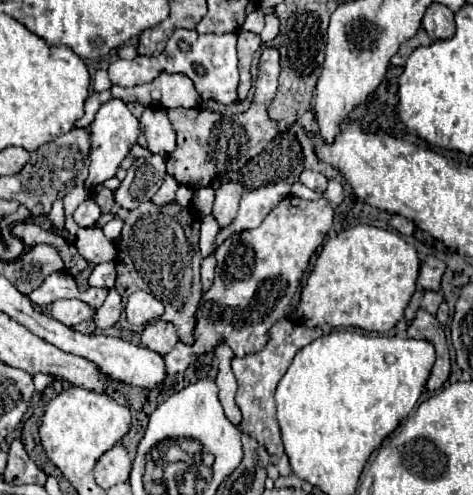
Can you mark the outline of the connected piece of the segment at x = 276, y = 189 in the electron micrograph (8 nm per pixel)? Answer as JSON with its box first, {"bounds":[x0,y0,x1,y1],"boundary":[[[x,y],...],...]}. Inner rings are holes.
{"bounds":[216,180,292,244],"boundary":[[[280,180],[276,184],[268,184],[268,186],[244,192],[234,224],[230,224],[228,228],[218,232],[216,244],[220,244],[224,238],[228,238],[234,232],[242,232],[242,230],[250,230],[250,228],[260,226],[262,220],[270,214],[270,210],[280,200],[290,196],[290,190],[292,190],[292,186],[286,180]]]}

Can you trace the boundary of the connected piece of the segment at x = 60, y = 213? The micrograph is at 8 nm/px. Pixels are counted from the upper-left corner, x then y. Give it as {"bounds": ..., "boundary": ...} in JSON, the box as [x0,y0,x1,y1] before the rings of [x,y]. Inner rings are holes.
{"bounds":[50,200,64,228],"boundary":[[[56,200],[56,202],[54,202],[52,212],[50,212],[50,220],[54,222],[56,228],[62,228],[62,226],[64,226],[64,208],[62,208],[62,200]]]}

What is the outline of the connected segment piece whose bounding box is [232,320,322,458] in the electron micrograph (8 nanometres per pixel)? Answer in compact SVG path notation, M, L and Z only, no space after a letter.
M280 320L270 330L270 344L266 344L262 352L232 360L232 372L238 380L236 404L242 410L242 432L248 432L256 440L260 440L268 450L268 454L276 454L278 458L284 456L284 446L280 444L282 438L280 438L280 426L276 418L276 404L274 404L276 386L280 378L286 374L288 366L292 364L292 358L296 356L296 352L320 336L322 336L320 328L308 328L302 324L294 324L292 320Z

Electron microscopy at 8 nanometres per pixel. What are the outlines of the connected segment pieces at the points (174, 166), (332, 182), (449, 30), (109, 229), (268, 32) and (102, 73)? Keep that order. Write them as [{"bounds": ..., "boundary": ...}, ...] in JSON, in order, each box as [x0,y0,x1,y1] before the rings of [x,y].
[{"bounds":[166,48,280,190],"boundary":[[[264,48],[258,60],[258,80],[252,106],[244,114],[224,116],[218,112],[210,112],[204,108],[174,108],[168,110],[168,118],[176,132],[176,150],[168,156],[166,166],[168,174],[178,180],[178,184],[190,186],[194,190],[206,188],[212,184],[214,178],[224,176],[226,172],[240,170],[250,158],[258,156],[268,142],[272,142],[280,130],[268,118],[266,108],[274,98],[278,86],[278,72],[280,72],[280,54],[276,48]]]},{"bounds":[323,179,343,208],"boundary":[[[330,179],[328,181],[328,187],[323,195],[328,199],[334,208],[339,206],[343,201],[342,183],[336,179]]]},{"bounds":[422,4,454,40],"boundary":[[[430,4],[424,18],[422,26],[428,32],[432,40],[444,40],[454,34],[454,14],[444,6],[444,4]]]},{"bounds":[102,218,124,242],"boundary":[[[114,218],[114,220],[110,220],[104,228],[102,228],[102,232],[114,242],[118,236],[120,236],[120,232],[122,232],[122,226],[124,226],[124,220],[120,220],[120,218]]]},{"bounds":[260,14,278,42],"boundary":[[[268,14],[266,16],[266,26],[260,32],[260,40],[268,42],[268,40],[276,38],[276,34],[278,34],[278,18],[276,18],[276,14]]]},{"bounds":[92,70,112,92],"boundary":[[[98,70],[98,72],[94,74],[94,78],[92,78],[92,90],[94,90],[94,92],[104,92],[104,90],[108,90],[110,86],[112,86],[112,82],[110,82],[106,70]]]}]

